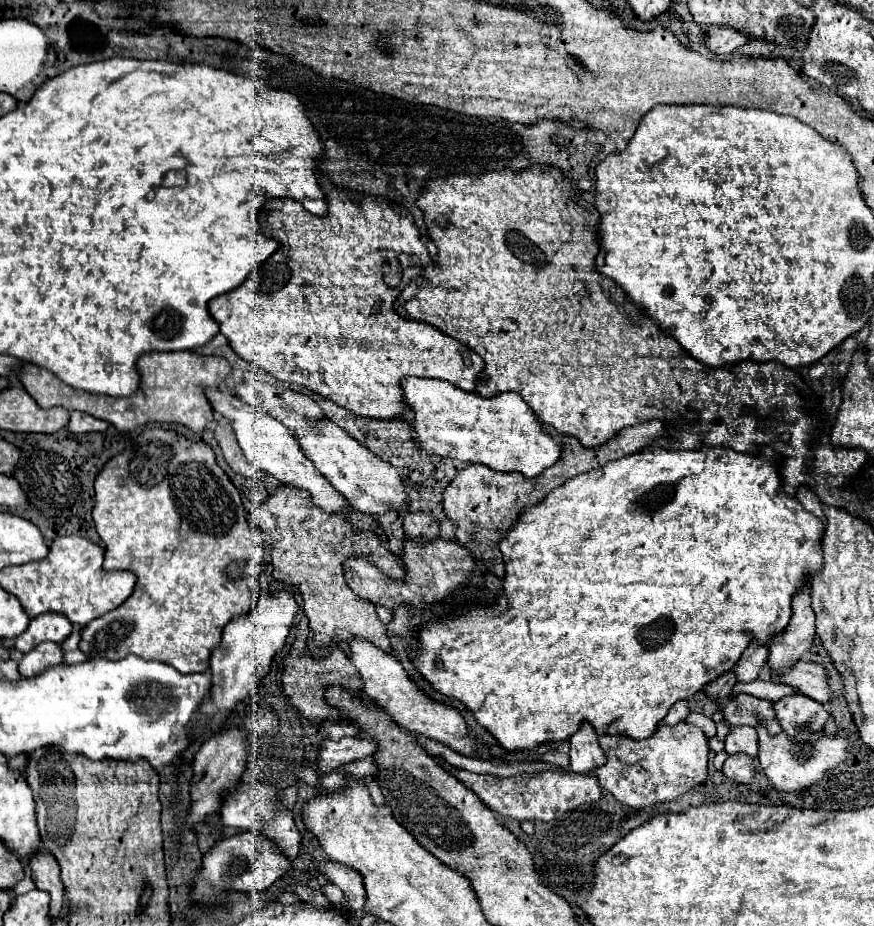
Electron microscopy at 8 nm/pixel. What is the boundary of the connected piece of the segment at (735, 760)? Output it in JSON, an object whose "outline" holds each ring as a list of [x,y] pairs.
{"outline":[[[732,754],[726,760],[722,772],[728,778],[732,778],[734,782],[740,782],[740,784],[750,784],[752,778],[754,778],[754,774],[756,774],[754,772],[754,762],[746,754]]]}

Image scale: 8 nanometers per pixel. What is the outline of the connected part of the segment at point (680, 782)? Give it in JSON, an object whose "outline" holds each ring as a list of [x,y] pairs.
{"outline":[[[680,722],[676,726],[662,724],[658,726],[656,734],[646,740],[632,740],[628,736],[600,736],[600,746],[608,758],[608,762],[600,768],[596,768],[596,776],[600,780],[600,786],[608,790],[618,802],[630,806],[630,808],[646,808],[656,802],[670,802],[676,800],[680,794],[688,792],[694,786],[700,786],[708,780],[708,738],[704,732],[696,726],[690,726],[686,722]]]}

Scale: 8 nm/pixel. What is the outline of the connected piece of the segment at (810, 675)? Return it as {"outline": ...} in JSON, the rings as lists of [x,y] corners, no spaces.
{"outline":[[[798,660],[788,672],[778,674],[776,682],[792,686],[798,694],[804,694],[816,702],[830,702],[832,694],[826,682],[826,670],[820,664]]]}

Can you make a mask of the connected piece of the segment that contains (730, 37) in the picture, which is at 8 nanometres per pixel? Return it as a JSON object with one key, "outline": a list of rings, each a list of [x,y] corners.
{"outline":[[[718,26],[704,28],[704,34],[706,34],[706,40],[704,40],[706,48],[716,56],[732,54],[736,48],[750,42],[750,38],[744,38],[744,34],[736,34],[736,30],[724,30]]]}

